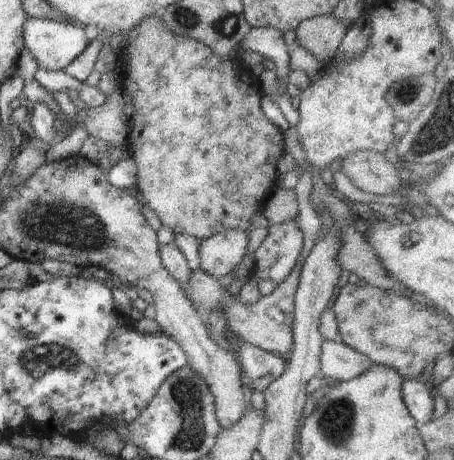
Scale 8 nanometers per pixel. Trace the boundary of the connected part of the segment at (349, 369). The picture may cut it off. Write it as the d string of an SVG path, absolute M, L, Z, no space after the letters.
M323 339L320 360L320 376L328 376L339 382L352 380L364 374L373 365L367 356L350 348L342 340L332 342Z

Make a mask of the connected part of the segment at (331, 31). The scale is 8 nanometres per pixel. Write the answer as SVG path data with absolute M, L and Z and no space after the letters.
M333 15L308 19L294 30L297 34L296 45L327 65L336 58L338 47L351 25Z

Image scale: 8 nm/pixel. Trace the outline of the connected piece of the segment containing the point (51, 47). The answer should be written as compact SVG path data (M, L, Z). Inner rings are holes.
M28 17L24 21L22 34L24 48L32 53L40 69L49 71L64 71L81 52L84 52L89 43L84 27L56 19Z

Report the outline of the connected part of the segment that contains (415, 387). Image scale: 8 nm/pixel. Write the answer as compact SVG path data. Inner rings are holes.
M415 378L403 379L401 391L404 404L416 422L420 424L433 419L433 396L424 385L424 381Z

